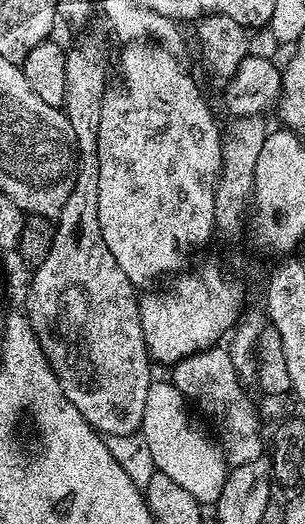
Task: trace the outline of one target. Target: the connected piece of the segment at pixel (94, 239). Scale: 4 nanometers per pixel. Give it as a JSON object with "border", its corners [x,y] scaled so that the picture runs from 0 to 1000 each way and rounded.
{"border":[[[282,73],[256,78],[236,92],[233,88],[213,97],[216,103],[216,183],[210,185],[207,212],[230,229],[239,273],[249,282],[252,307],[249,323],[239,334],[236,365],[216,374],[216,385],[203,389],[203,397],[177,416],[177,437],[170,443],[170,464],[151,481],[151,496],[138,496],[138,504],[125,504],[102,517],[105,540],[92,546],[92,563],[79,569],[75,597],[85,601],[95,618],[105,622],[105,632],[115,634],[121,649],[131,651],[131,662],[144,666],[144,676],[157,681],[157,691],[170,697],[170,708],[184,712],[184,721],[203,733],[203,740],[216,748],[216,763],[230,763],[230,771],[243,771],[243,779],[256,779],[256,786],[269,786],[269,794],[289,803],[302,815],[315,819],[315,826],[331,832],[426,832],[456,823],[466,809],[466,786],[479,786],[479,748],[498,739],[505,716],[502,693],[492,689],[485,660],[472,655],[472,635],[466,634],[466,618],[459,616],[459,578],[452,574],[449,548],[436,546],[433,536],[413,527],[413,519],[400,519],[400,511],[387,511],[387,496],[374,496],[374,489],[361,489],[361,473],[348,473],[348,458],[334,458],[334,435],[321,427],[321,321],[318,321],[318,271],[321,271],[321,239],[331,227],[334,191],[354,166],[354,111],[331,80],[315,73]]]}

